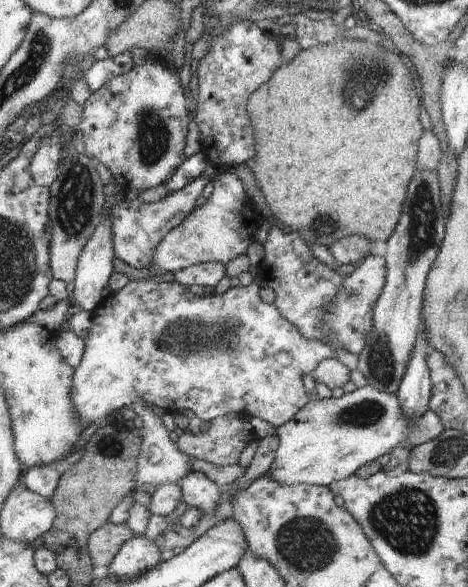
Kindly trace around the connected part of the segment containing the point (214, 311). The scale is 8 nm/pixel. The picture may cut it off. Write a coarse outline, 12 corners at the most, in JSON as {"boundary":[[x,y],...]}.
{"boundary":[[129,280],[72,377],[89,427],[141,400],[286,424],[305,339],[259,285]]}

